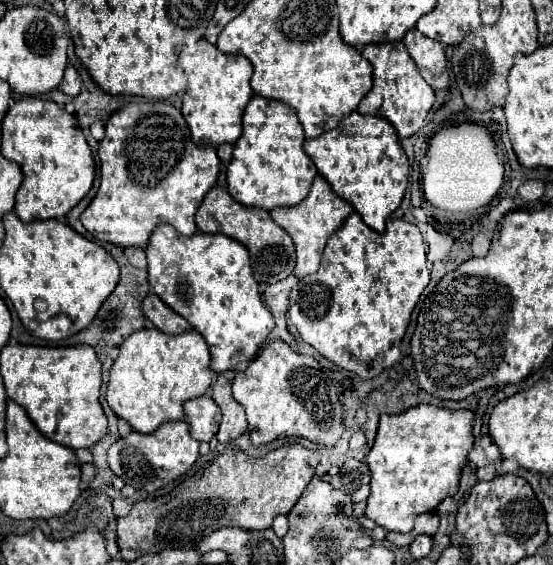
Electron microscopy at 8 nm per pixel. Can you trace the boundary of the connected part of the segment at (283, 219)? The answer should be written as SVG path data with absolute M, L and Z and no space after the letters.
M316 175L314 183L312 183L312 189L310 189L308 197L302 203L298 203L296 207L278 207L278 209L270 211L272 219L292 237L292 241L296 245L296 257L298 257L296 269L294 269L296 277L302 279L302 277L312 275L312 273L318 271L320 259L322 259L322 251L326 247L326 241L330 239L330 235L336 229L342 227L342 223L346 221L346 217L350 213L354 213L354 207L348 201L344 201L342 197L338 197L330 189L328 181L324 177L320 177L320 175Z

